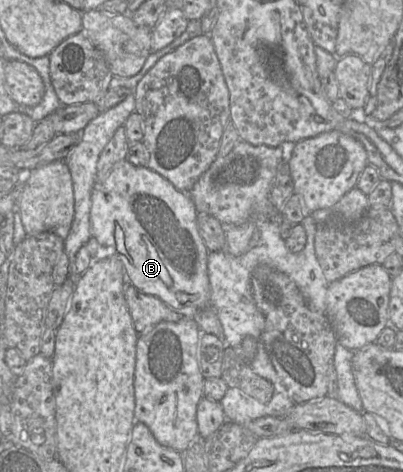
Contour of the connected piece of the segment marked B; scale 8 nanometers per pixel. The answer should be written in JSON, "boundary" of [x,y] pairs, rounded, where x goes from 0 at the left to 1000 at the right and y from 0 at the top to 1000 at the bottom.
{"boundary":[[[308,337],[275,356],[256,386],[241,386],[231,396],[223,447],[226,498],[251,521],[278,521],[285,525],[285,540],[310,570],[315,595],[328,600],[347,617],[395,631],[429,657],[449,653],[489,653],[491,657],[501,657],[521,648],[524,614],[514,581],[514,544],[519,532],[489,479],[489,451],[484,432],[467,409],[439,403],[422,383],[367,354],[333,352],[315,337]]]}

